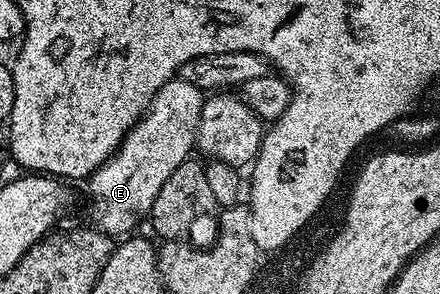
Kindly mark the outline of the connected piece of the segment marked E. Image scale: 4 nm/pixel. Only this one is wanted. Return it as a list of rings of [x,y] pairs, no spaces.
[[[173,76],[169,82],[162,84],[150,100],[147,110],[141,114],[132,131],[120,141],[120,147],[112,157],[106,159],[87,179],[88,194],[92,197],[92,218],[97,227],[109,236],[128,236],[140,221],[147,219],[152,213],[154,196],[158,196],[158,188],[170,180],[170,172],[182,163],[189,161],[196,144],[198,120],[202,112],[202,104],[206,97],[205,91],[194,88],[194,84],[186,84],[179,76]]]

